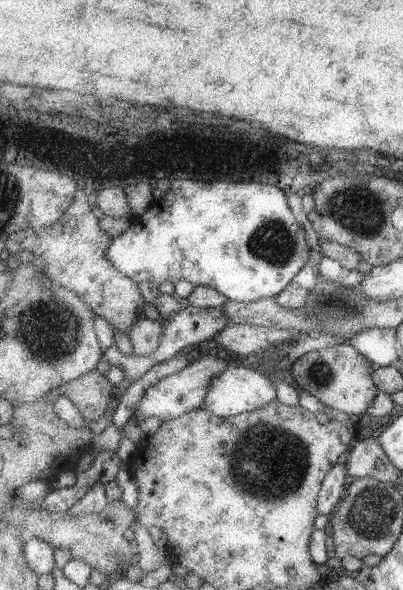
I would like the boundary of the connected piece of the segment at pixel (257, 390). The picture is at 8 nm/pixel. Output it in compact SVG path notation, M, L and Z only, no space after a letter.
M233 364L226 372L218 374L212 380L206 402L202 404L201 408L216 414L216 416L228 418L246 414L246 412L254 412L258 408L267 407L268 404L272 404L274 401L278 401L278 392L276 392L276 386L272 384L269 376L260 374L260 372L252 370L252 368Z

